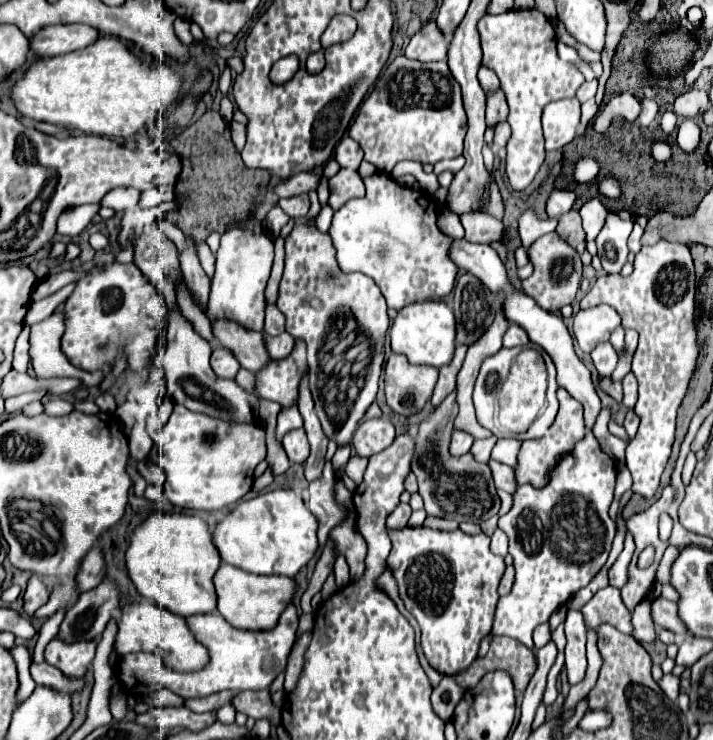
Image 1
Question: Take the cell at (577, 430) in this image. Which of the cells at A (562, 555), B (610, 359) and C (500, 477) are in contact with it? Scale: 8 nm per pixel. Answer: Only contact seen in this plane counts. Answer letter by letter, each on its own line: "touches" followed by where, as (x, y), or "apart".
A: touches (553, 468)
B: apart
C: touches (513, 477)

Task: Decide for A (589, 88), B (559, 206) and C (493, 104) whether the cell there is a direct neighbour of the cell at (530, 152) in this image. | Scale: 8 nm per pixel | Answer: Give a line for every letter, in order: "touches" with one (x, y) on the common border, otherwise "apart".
A: touches (579, 88)
B: apart
C: touches (506, 102)

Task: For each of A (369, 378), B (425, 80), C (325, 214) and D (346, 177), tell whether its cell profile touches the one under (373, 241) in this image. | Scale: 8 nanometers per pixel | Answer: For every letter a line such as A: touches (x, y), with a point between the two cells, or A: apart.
A: touches (356, 272)
B: touches (383, 171)
C: touches (331, 222)
D: touches (355, 198)

